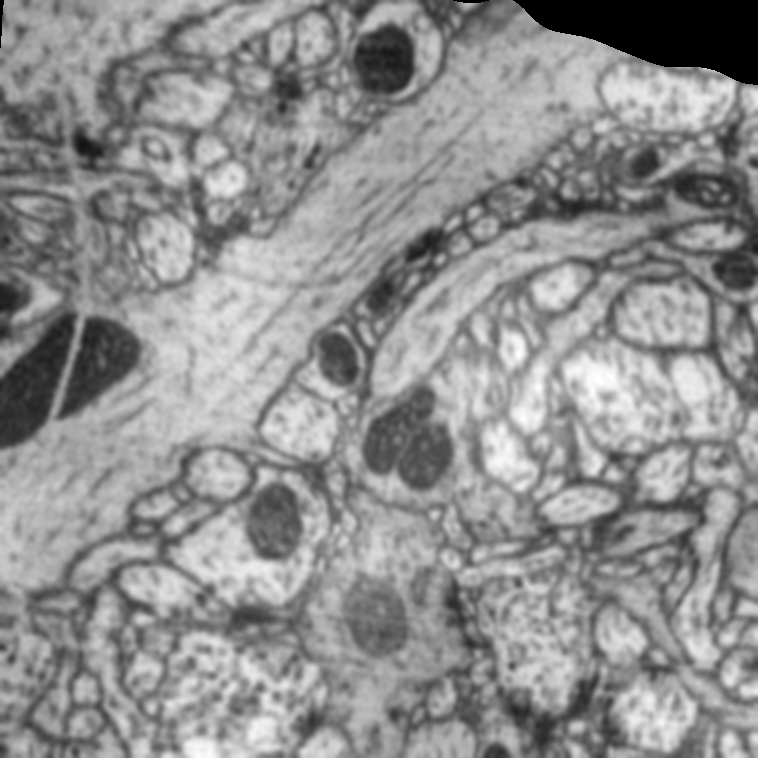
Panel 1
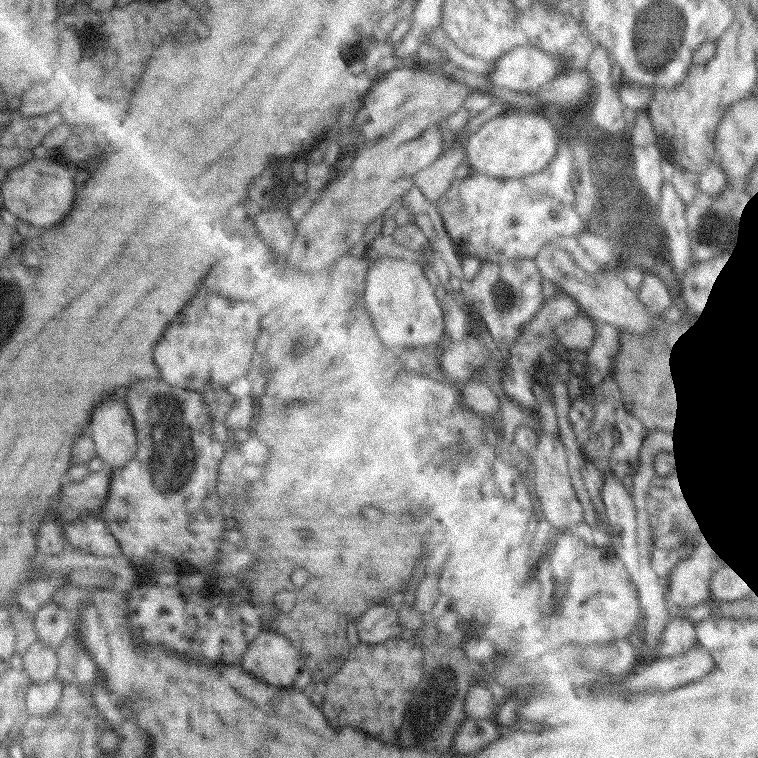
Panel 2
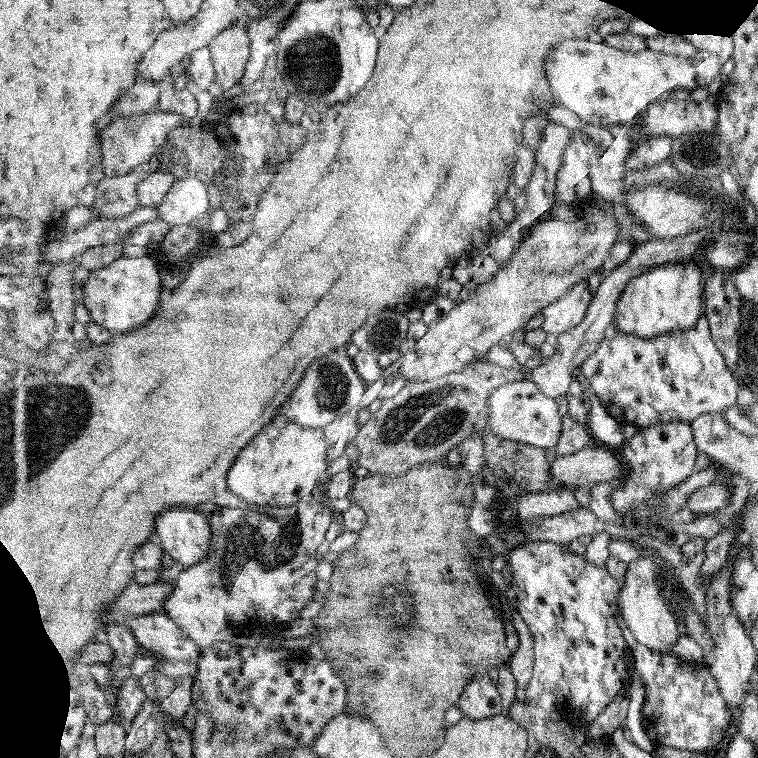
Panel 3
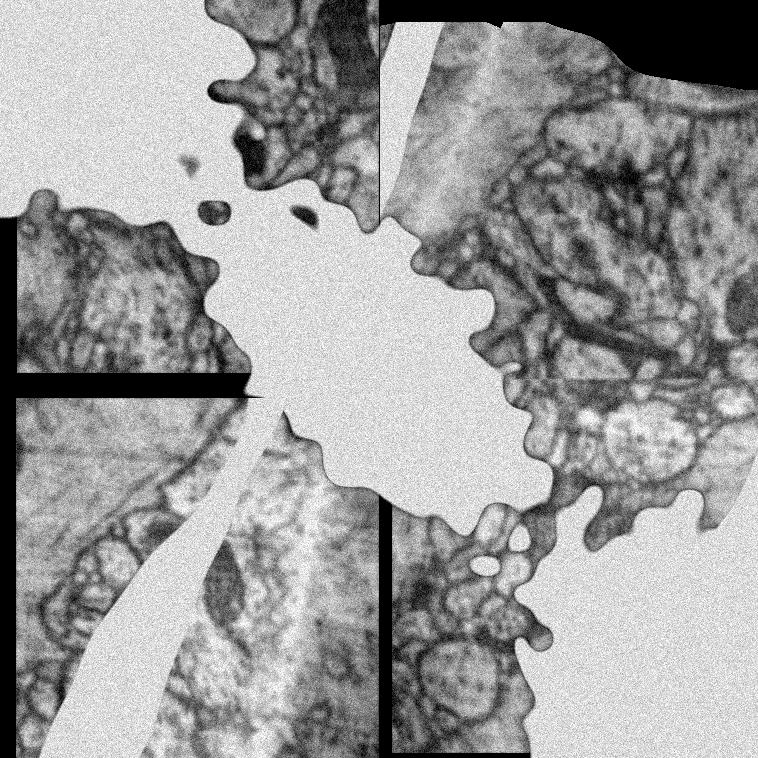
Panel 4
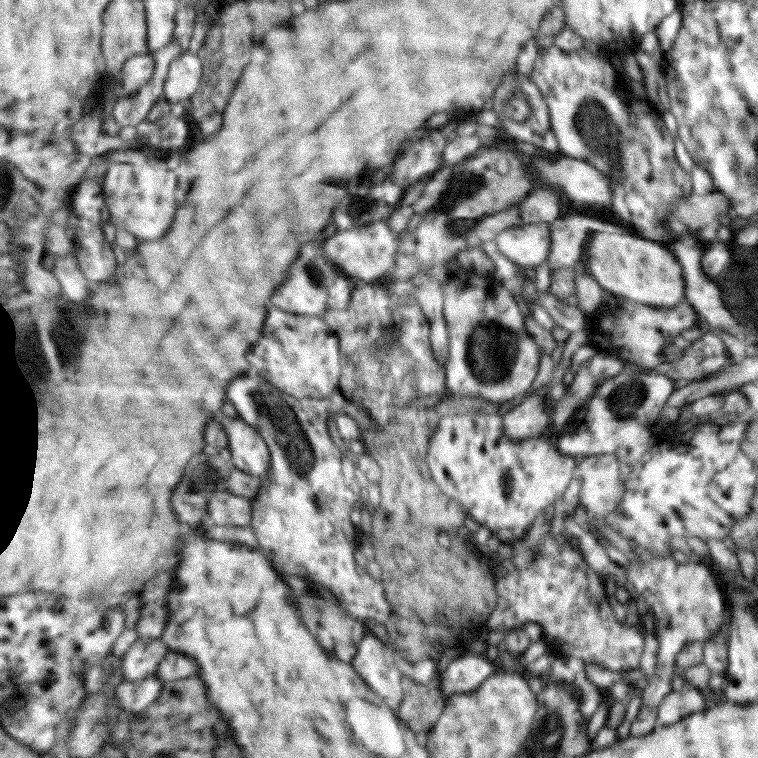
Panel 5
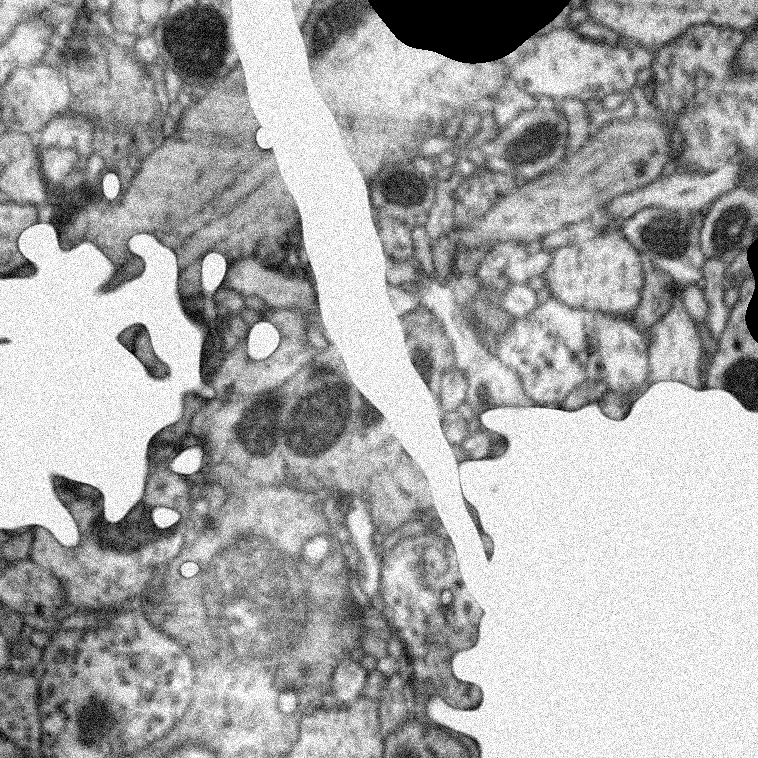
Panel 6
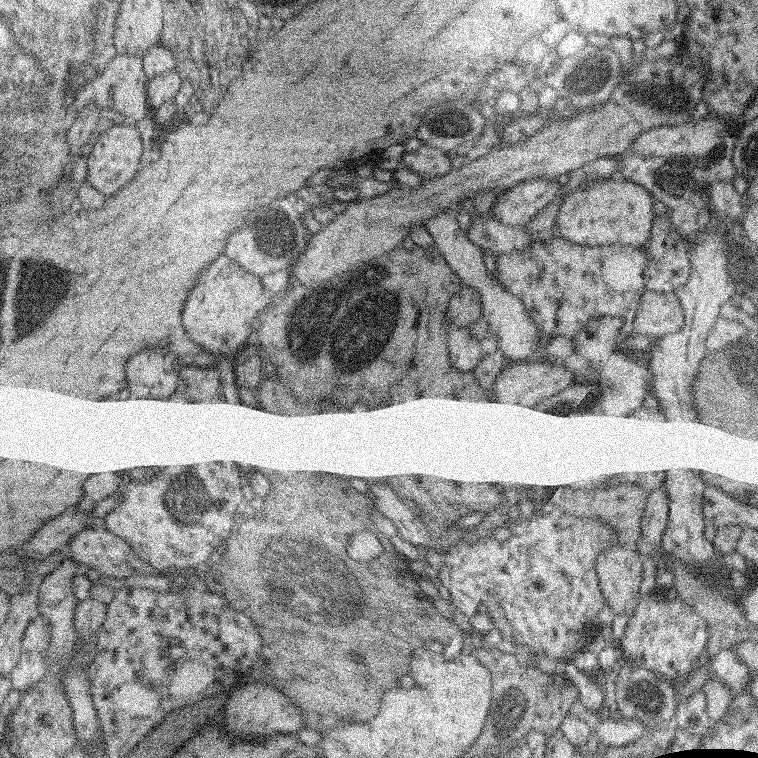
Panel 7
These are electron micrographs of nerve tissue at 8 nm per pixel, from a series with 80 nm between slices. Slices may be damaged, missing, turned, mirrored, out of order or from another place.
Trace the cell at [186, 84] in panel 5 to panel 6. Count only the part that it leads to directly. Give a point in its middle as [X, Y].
[57, 164]

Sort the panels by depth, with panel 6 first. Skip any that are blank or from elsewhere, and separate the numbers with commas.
6, 7, 1, 3, 2, 4, 5

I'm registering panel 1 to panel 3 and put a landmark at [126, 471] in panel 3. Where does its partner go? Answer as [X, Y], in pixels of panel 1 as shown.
[160, 418]

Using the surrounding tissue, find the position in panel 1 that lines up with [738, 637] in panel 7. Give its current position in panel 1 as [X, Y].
[732, 721]

